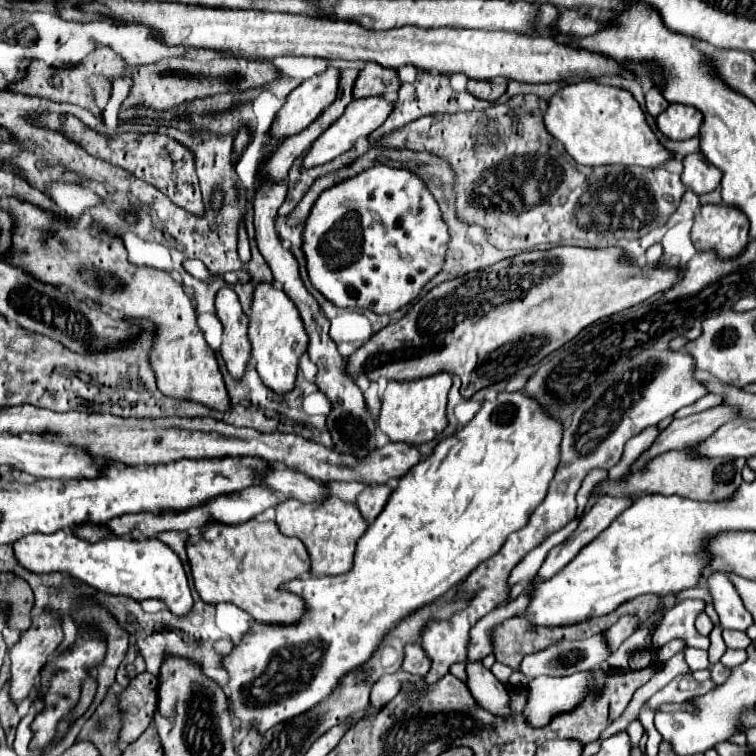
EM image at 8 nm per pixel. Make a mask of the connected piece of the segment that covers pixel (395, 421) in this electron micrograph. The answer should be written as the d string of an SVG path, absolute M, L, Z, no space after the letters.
M438 372L412 382L388 382L382 396L380 430L388 434L392 442L406 442L412 446L434 440L446 428L446 398L450 386L452 376L448 372Z

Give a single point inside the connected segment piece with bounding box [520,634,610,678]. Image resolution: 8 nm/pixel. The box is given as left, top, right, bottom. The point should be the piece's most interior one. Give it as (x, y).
(569, 656)

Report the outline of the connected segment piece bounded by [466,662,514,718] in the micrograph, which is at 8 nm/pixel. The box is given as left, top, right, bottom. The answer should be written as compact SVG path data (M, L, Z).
M482 662L466 664L468 672L468 690L474 696L476 704L494 716L512 718L510 710L510 694L502 682L494 678L494 674L482 666Z

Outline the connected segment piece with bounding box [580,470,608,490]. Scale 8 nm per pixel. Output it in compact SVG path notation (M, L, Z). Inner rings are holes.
M592 470L592 472L582 480L582 486L580 486L580 488L592 490L594 484L598 484L598 482L602 482L602 480L606 480L606 478L608 478L608 472L606 472L606 470Z

